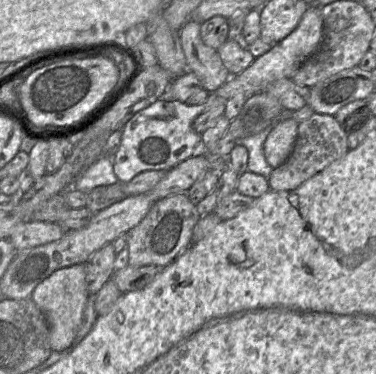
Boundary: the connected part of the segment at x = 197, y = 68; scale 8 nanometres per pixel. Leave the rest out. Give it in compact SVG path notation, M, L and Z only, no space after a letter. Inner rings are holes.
M188 21L180 29L180 41L186 57L187 69L201 81L202 88L213 93L230 78L216 49L204 44L200 34L201 24Z

